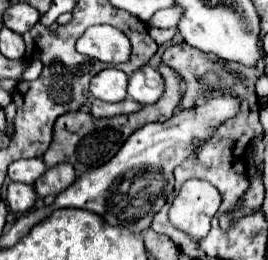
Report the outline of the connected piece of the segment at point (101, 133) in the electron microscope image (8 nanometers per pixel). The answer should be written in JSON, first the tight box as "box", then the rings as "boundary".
{"box":[44,64,182,176],"boundary":[[[160,64],[158,66],[160,74],[164,76],[166,80],[166,92],[162,94],[162,98],[156,102],[156,104],[150,104],[150,106],[144,106],[140,112],[136,114],[128,114],[128,116],[114,116],[114,118],[94,118],[92,114],[88,112],[66,112],[62,116],[58,116],[56,124],[54,124],[54,136],[52,136],[52,142],[48,146],[48,150],[44,152],[44,162],[46,166],[54,166],[52,160],[60,158],[60,162],[70,162],[74,168],[76,168],[76,174],[80,176],[82,170],[88,170],[96,164],[104,164],[104,160],[110,160],[112,154],[116,154],[116,148],[120,148],[120,144],[124,144],[124,140],[136,130],[136,128],[142,128],[144,124],[148,122],[164,122],[170,118],[170,114],[174,112],[174,108],[180,104],[182,100],[182,88],[180,88],[180,76],[174,68],[166,66],[166,64]]]}

